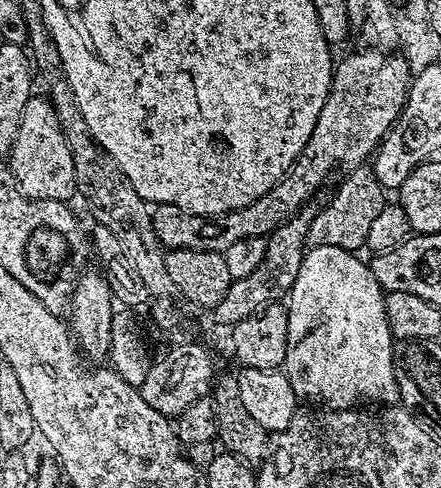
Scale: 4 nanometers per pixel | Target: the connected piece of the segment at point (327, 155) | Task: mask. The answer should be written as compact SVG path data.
M319 109L319 121L315 121L315 129L303 145L301 155L294 161L287 174L270 189L266 195L259 197L251 205L238 211L229 211L226 215L196 215L179 209L179 205L156 204L152 208L153 228L155 237L161 242L162 248L174 251L175 249L197 249L199 251L224 252L235 245L235 241L243 241L243 237L266 237L273 234L276 227L286 223L293 216L298 215L310 202L309 198L329 179L329 174L336 167L342 167L342 172L348 173L362 166L372 156L369 150L369 111L322 111Z

